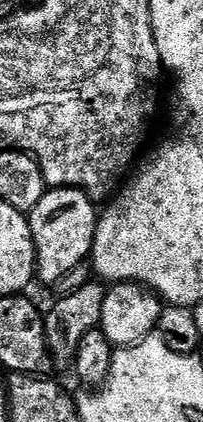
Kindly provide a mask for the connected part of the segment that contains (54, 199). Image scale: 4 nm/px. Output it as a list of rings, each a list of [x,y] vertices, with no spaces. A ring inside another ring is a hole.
[[[50,189],[40,203],[36,203],[28,220],[38,260],[36,277],[39,282],[42,280],[50,287],[57,286],[74,267],[91,256],[100,216],[94,205],[95,202],[83,189]]]

